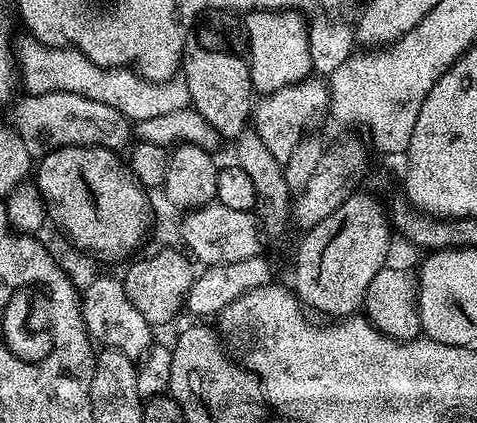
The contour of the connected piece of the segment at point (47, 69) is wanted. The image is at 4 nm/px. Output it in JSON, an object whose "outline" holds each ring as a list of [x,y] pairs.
{"outline":[[[26,37],[22,44],[17,44],[16,59],[20,66],[21,86],[23,83],[27,87],[25,90],[31,95],[57,91],[76,93],[92,101],[104,101],[104,105],[112,105],[112,109],[124,113],[131,121],[160,117],[164,113],[176,113],[178,109],[191,106],[185,79],[173,77],[154,82],[125,66],[101,67],[70,45],[51,45]]]}

